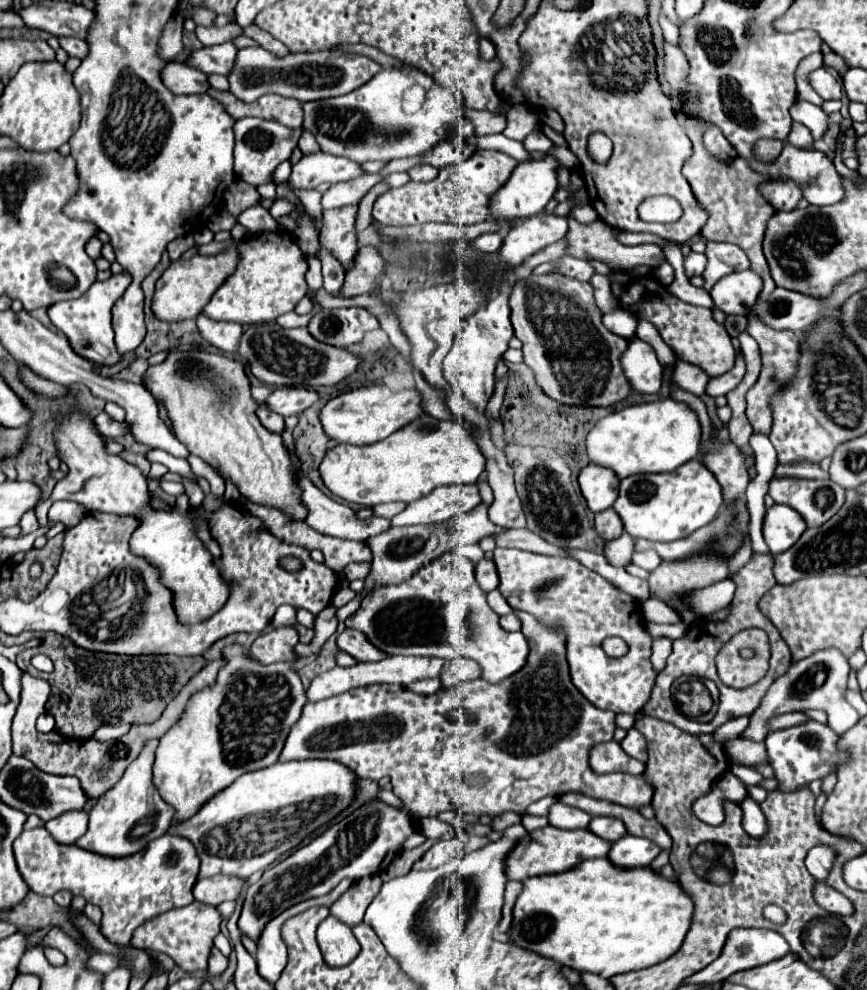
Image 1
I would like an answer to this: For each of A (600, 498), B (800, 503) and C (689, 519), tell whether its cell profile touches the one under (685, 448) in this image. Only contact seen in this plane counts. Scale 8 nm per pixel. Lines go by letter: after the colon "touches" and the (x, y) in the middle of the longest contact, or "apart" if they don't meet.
A: touches (607, 468)
B: apart
C: touches (658, 472)

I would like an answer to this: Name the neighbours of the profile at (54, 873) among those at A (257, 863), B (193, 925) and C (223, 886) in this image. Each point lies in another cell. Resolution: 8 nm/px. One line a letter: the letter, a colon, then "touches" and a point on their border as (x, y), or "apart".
A: touches (192, 845)
B: touches (157, 917)
C: touches (192, 890)

